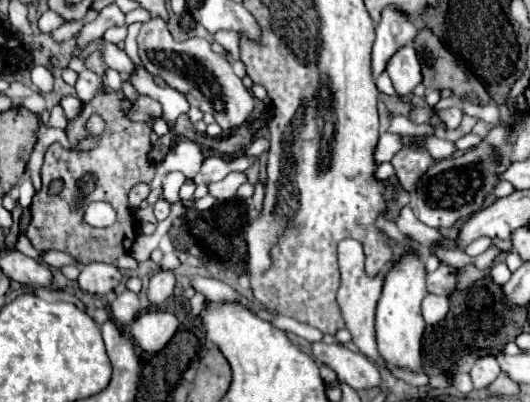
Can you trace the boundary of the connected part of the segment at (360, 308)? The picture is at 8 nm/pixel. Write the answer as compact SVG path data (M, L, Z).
M346 239L338 245L338 265L340 265L340 289L338 289L338 305L342 309L344 321L348 331L352 333L352 341L358 345L358 349L368 355L374 361L380 361L380 355L376 351L376 339L374 339L374 311L376 311L376 303L378 297L382 293L382 281L386 279L388 269L392 269L396 265L396 259L390 261L390 265L386 267L386 271L370 277L364 269L364 251L362 245L356 239Z

